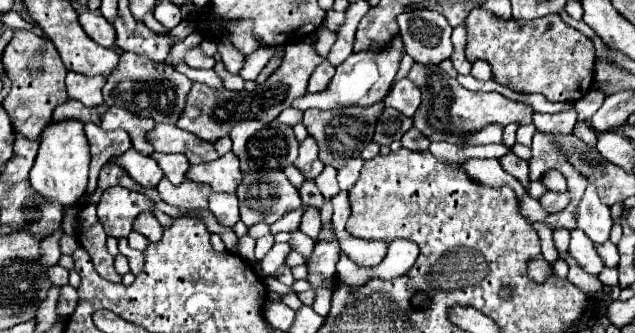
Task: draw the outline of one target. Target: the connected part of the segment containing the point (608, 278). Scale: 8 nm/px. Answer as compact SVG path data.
M604 267L604 269L600 271L598 279L602 281L602 285L608 285L608 287L618 285L618 271L616 271L616 269L610 269L610 267Z

